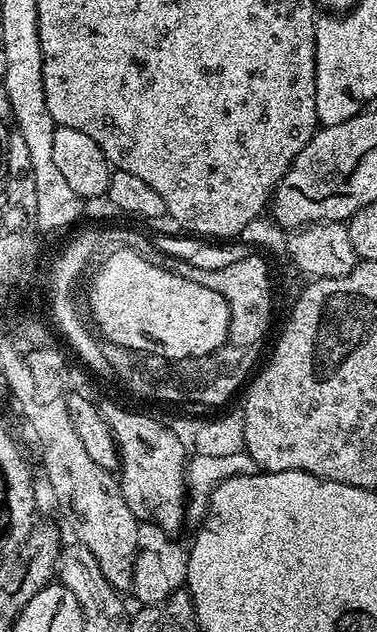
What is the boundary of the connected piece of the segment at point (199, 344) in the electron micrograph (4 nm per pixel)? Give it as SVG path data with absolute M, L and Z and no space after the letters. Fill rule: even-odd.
M136 251L115 252L100 263L85 303L104 340L175 360L213 354L228 342L229 305L221 293L150 264Z

